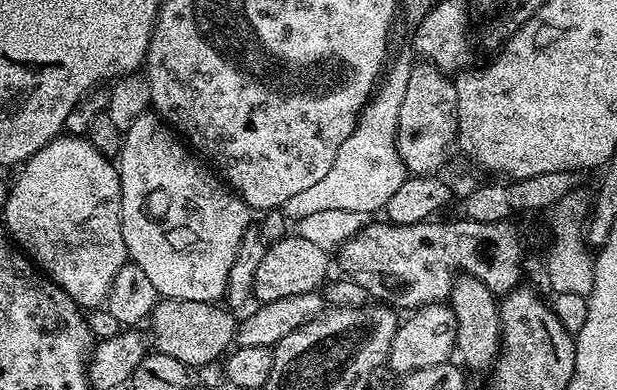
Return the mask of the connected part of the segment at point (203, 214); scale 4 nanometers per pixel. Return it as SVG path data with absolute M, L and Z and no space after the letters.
M153 111L142 112L124 130L122 152L117 166L122 178L122 234L129 260L138 265L144 275L148 275L152 287L156 287L163 298L221 302L226 296L232 259L236 259L236 251L244 239L244 231L252 225L250 206L221 176L216 175L213 168L203 164L187 148L183 138Z

